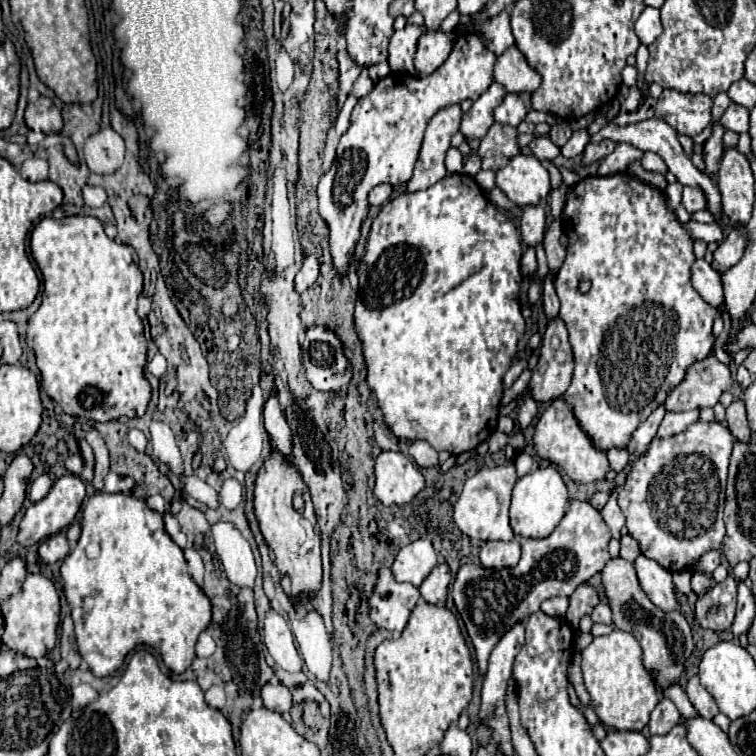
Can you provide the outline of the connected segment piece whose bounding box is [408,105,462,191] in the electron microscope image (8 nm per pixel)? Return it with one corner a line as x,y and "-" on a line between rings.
448,105
440,109
428,123
422,149
414,167
414,175
408,181
408,191
420,191
446,177
444,157
450,149
450,139
460,127
460,105

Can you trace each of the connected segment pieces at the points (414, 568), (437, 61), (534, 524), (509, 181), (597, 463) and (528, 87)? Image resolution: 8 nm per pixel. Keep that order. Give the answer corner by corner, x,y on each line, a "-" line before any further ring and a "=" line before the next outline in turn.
418,539
402,547
394,559
392,571
398,581
412,583
418,587
426,575
436,567
436,551
428,539
=
426,29
420,35
416,55
414,55
414,65
418,75
426,77
434,73
448,59
452,51
452,39
454,35
444,33
442,29
=
540,467
514,485
512,505
510,505
510,525
514,535
526,539
544,539
548,537
568,509
568,491
562,481
562,475
554,467
=
518,153
496,171
496,185
520,207
538,205
550,193
550,175
536,157
=
554,399
548,405
548,409
540,415
532,441
534,441
534,449
536,449
538,457
558,465
574,483
594,483
594,481
604,479
606,473
610,471
606,453
598,451
592,445
592,441
580,429
578,421
572,415
572,409
564,403
564,399
=
510,45
502,55
496,57
494,81
500,83
510,93
520,93
520,91
530,93
540,83
538,73
530,71
530,65
526,63
524,55
514,45

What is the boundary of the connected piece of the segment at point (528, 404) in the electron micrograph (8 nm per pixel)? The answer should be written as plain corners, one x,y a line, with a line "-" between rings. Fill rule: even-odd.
524,397
524,401
520,403
520,409
518,409
518,425
520,425
520,429
524,429
524,427
530,425
530,421
536,415
536,407
538,407
536,399

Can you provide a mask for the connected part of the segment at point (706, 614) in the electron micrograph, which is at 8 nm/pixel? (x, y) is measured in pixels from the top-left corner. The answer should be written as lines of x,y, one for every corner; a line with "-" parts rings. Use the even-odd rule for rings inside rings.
728,575
722,583
714,583
696,601
696,621
710,631
726,631
732,627
736,613
736,579

